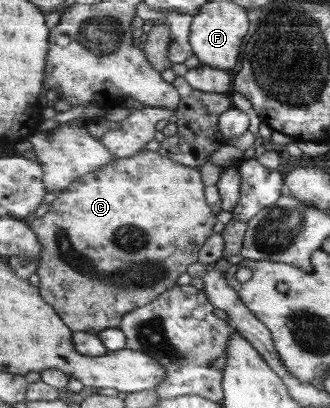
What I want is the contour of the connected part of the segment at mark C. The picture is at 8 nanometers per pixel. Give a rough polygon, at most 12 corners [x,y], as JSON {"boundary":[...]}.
{"boundary":[[144,150],[29,221],[42,297],[98,336],[214,235],[199,168]]}

